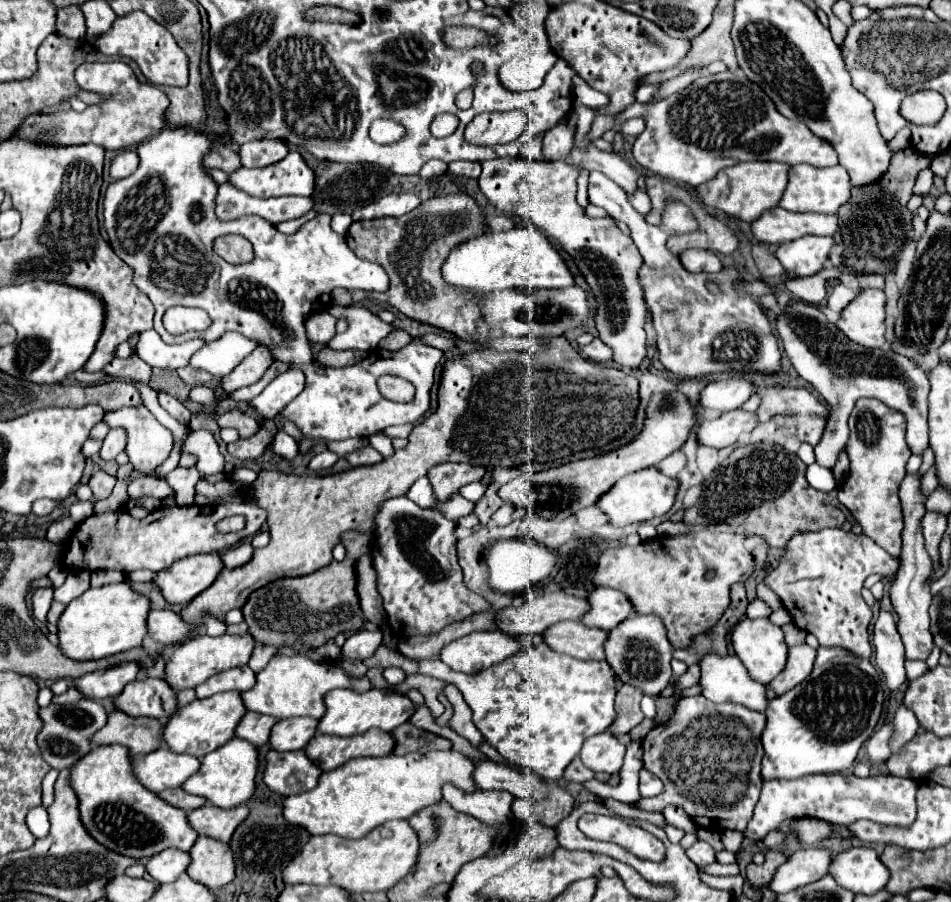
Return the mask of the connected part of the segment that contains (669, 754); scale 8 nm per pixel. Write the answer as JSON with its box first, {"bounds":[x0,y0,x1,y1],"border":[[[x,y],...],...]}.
{"bounds":[636,696,766,832],"border":[[[690,696],[680,698],[676,704],[674,714],[664,724],[664,730],[650,730],[648,736],[642,740],[644,750],[644,768],[656,774],[664,782],[664,794],[656,797],[641,798],[636,807],[644,811],[662,812],[669,804],[676,804],[686,810],[686,814],[702,828],[714,830],[738,830],[744,832],[752,814],[754,806],[760,796],[762,788],[762,756],[764,748],[760,744],[760,736],[766,724],[766,716],[744,706],[736,704],[714,704],[704,696]]]}

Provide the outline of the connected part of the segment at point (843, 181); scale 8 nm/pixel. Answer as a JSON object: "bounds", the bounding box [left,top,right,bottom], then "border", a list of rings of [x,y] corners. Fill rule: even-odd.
{"bounds":[780,164,852,214],"border":[[[808,164],[792,166],[790,180],[786,186],[786,192],[780,200],[780,208],[786,208],[790,212],[822,212],[822,214],[836,214],[842,204],[848,202],[848,196],[852,192],[850,176],[842,166],[832,168],[814,168]]]}

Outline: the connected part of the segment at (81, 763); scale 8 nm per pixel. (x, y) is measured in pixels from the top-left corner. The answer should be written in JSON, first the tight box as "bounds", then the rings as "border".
{"bounds":[70,744,198,858],"border":[[[120,744],[98,746],[74,764],[70,784],[80,800],[80,816],[86,830],[106,848],[130,856],[152,858],[166,848],[190,850],[198,834],[180,808],[164,804],[158,794],[144,788],[132,774],[132,756]]]}

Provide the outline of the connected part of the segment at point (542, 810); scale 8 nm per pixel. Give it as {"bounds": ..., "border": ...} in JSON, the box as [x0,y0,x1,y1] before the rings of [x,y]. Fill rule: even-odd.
{"bounds":[474,760,574,828],"border":[[[478,760],[474,776],[476,776],[474,780],[476,780],[478,788],[482,788],[482,790],[505,790],[515,798],[528,798],[532,802],[538,822],[542,822],[544,826],[550,826],[550,828],[556,826],[560,820],[564,820],[564,816],[570,816],[570,812],[574,810],[574,798],[568,790],[564,790],[560,786],[548,786],[533,773],[521,773],[504,764],[492,762],[492,760]]]}

